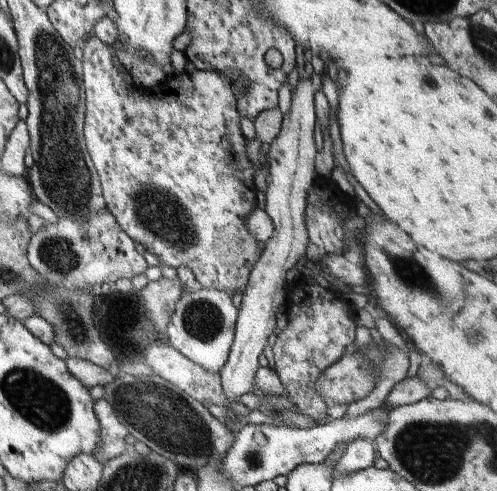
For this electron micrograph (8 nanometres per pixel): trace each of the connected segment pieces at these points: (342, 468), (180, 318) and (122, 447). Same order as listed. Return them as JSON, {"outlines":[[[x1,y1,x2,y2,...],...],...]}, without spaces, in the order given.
{"outlines":[[[358,438,347,444,344,454,334,466,338,474,352,474,374,465,377,450,374,449,372,441]],[[207,288,183,292,166,326,166,336,182,356,202,366,206,372,220,374,231,351,238,313,227,292]],[[104,397,97,400,94,410,100,422,100,444,94,452,94,456,96,460,105,463,111,458,124,454,124,451,129,449,125,438,130,433,117,416,114,406]]]}

